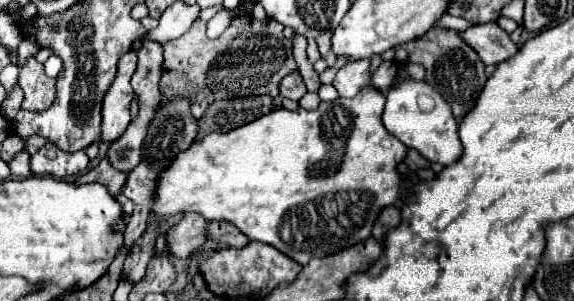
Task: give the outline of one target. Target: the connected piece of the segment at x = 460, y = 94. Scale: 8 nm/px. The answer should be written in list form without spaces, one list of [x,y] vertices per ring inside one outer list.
[[[433,27],[423,37],[409,41],[405,45],[397,45],[393,61],[423,65],[425,81],[429,85],[433,85],[433,89],[437,89],[437,93],[441,93],[445,97],[445,101],[449,103],[453,117],[457,121],[461,121],[475,107],[477,97],[487,81],[483,61],[477,57],[477,53],[473,53],[473,49],[469,49],[469,45],[465,45],[465,41],[461,41],[461,33],[455,29]]]

